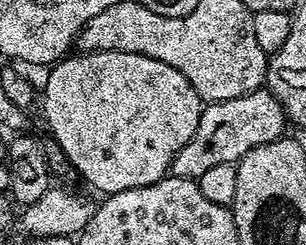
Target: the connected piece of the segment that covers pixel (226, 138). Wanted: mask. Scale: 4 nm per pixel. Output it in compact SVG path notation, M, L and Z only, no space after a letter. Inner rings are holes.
M267 89L251 91L242 97L234 97L230 101L218 101L207 104L200 112L198 129L194 129L194 137L186 141L182 149L174 157L170 168L177 179L195 179L202 177L214 165L239 163L252 147L266 145L270 141L281 138L285 134L286 116L282 105Z

